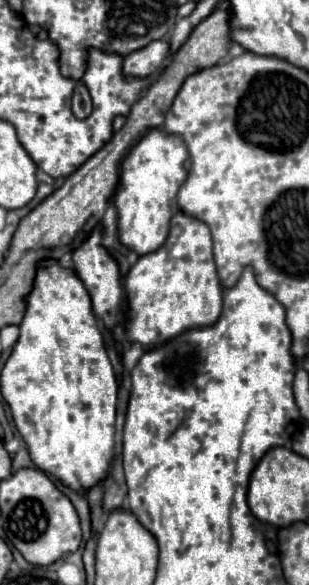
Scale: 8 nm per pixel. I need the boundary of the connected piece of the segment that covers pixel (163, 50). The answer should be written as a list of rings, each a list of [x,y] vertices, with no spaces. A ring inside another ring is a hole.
[[[163,40],[151,42],[149,46],[131,52],[123,60],[123,74],[127,78],[149,78],[161,70],[169,54],[169,44]]]

